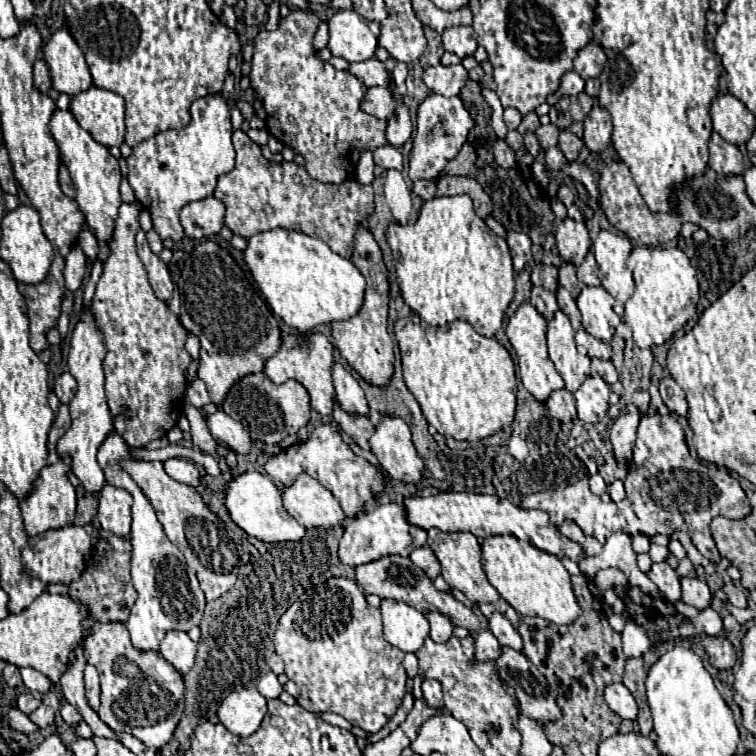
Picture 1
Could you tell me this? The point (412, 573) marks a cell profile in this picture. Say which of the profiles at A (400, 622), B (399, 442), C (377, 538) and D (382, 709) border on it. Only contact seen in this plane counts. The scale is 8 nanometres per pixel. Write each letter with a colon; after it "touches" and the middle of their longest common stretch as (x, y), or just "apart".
A: touches (407, 604)
B: apart
C: touches (381, 558)
D: touches (360, 586)

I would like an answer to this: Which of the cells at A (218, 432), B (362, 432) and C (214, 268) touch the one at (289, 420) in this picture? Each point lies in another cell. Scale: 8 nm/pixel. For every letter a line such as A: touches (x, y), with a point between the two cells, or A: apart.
A: touches (240, 423)
B: apart
C: touches (236, 382)

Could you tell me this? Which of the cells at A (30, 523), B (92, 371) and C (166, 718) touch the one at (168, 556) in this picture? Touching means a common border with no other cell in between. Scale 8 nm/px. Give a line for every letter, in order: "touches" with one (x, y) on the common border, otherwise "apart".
A: apart
B: touches (97, 453)
C: touches (133, 645)

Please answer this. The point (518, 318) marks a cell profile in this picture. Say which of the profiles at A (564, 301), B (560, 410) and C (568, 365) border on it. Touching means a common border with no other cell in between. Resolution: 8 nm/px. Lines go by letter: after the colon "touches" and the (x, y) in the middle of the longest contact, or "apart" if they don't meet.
A: apart
B: touches (552, 392)
C: touches (551, 359)

